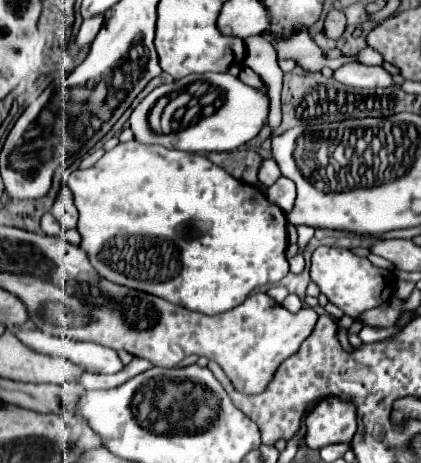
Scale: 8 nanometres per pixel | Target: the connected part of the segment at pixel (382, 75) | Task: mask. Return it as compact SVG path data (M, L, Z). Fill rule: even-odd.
M346 64L334 72L334 78L352 88L390 88L396 86L392 74L382 66L364 66L364 64Z

